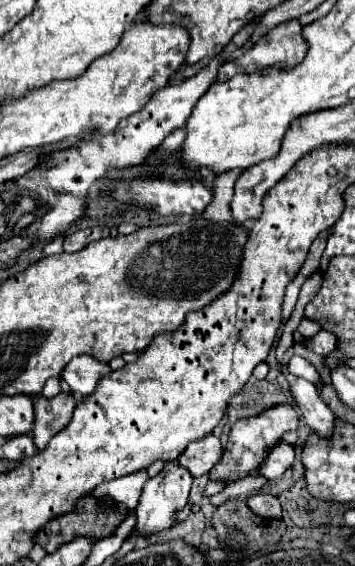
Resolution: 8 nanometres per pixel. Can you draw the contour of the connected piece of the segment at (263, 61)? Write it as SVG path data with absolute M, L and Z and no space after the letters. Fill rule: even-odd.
M297 19L285 21L285 23L277 25L275 29L271 29L267 35L263 35L243 57L225 63L225 65L219 69L219 81L227 81L227 79L231 79L231 77L237 75L237 73L257 73L257 71L263 71L263 69L267 69L267 67L291 69L291 67L299 65L299 63L305 59L307 49L309 49L309 47L307 47L307 41L305 41L303 35L301 35L301 23L299 23Z

